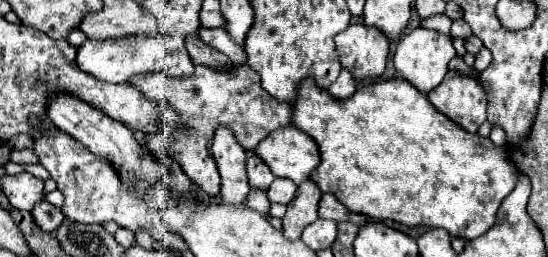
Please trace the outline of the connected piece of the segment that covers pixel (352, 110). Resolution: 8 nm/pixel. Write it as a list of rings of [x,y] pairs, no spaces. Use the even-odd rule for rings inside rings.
[[[305,77],[299,83],[299,93],[297,93],[297,99],[291,103],[291,107],[295,109],[295,113],[291,113],[291,123],[295,127],[299,127],[301,131],[305,131],[319,147],[321,163],[313,169],[311,181],[315,181],[323,193],[335,195],[349,211],[361,213],[361,215],[365,215],[369,219],[375,219],[375,221],[387,221],[389,219],[389,221],[395,221],[395,223],[401,223],[401,225],[407,225],[407,227],[441,227],[441,229],[447,229],[449,235],[453,235],[453,237],[475,239],[475,237],[483,235],[495,223],[495,215],[497,215],[497,209],[499,209],[503,197],[507,197],[513,191],[515,183],[517,183],[517,175],[519,173],[511,165],[511,161],[505,157],[507,155],[505,147],[495,147],[491,143],[491,139],[481,139],[479,135],[467,133],[465,129],[461,129],[459,125],[449,121],[445,115],[437,113],[433,109],[433,105],[427,101],[427,97],[423,93],[417,93],[417,89],[413,89],[411,83],[401,79],[401,77],[395,77],[395,79],[389,79],[389,81],[373,81],[369,85],[361,85],[357,89],[357,93],[353,93],[347,99],[331,97],[331,93],[327,89],[319,89],[315,85],[313,77]]]

